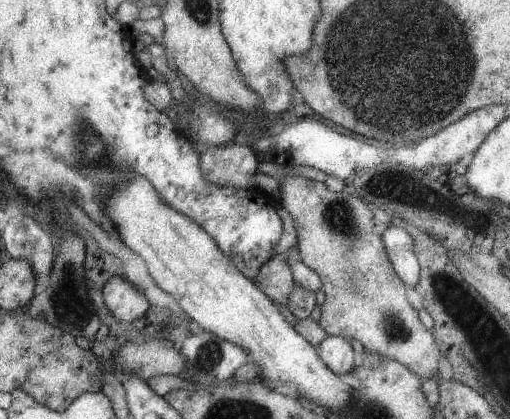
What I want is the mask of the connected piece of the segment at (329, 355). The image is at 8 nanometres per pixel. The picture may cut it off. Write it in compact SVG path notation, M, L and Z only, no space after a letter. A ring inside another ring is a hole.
M325 336L320 341L318 356L323 360L329 371L335 375L347 375L355 369L358 361L357 353L351 348L350 340L339 336Z

